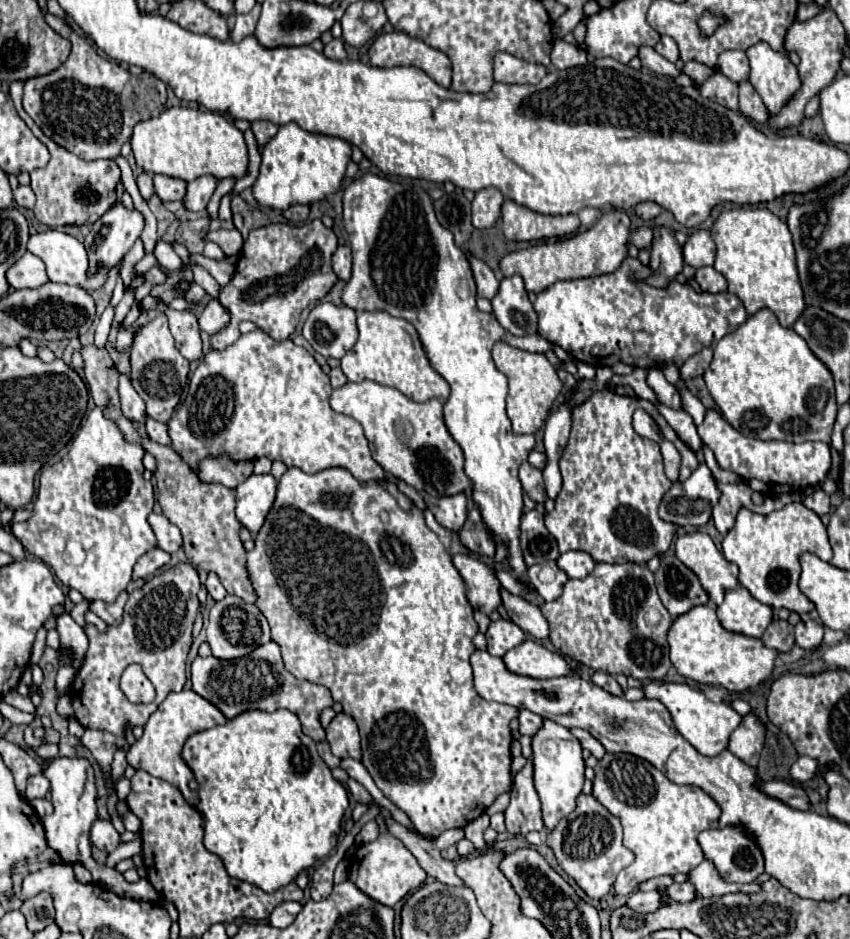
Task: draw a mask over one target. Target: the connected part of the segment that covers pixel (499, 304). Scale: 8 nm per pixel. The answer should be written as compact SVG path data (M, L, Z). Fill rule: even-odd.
M521 276L503 278L499 290L491 300L497 322L513 336L527 336L537 332L537 314L529 302Z

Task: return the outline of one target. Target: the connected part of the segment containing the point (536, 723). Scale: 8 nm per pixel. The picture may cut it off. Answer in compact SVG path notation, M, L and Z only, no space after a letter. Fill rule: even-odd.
M519 710L519 732L533 736L537 734L537 730L543 726L543 718L529 712L529 710Z

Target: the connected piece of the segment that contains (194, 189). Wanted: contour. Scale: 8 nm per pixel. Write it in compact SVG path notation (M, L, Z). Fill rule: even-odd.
M201 176L187 186L187 196L185 196L185 206L193 212L201 212L207 208L209 198L213 196L219 180L215 176Z

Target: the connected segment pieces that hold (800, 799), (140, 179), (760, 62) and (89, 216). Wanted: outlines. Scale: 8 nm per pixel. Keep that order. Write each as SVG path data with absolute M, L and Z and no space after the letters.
M759 780L759 790L765 792L767 796L775 798L775 800L785 802L791 808L809 810L809 798L807 798L807 794L803 792L803 788L799 788L799 786L791 784L791 782L781 782L781 780L765 782L765 780Z
M143 172L141 176L137 176L137 186L139 186L139 192L141 192L141 196L145 200L149 200L155 194L155 190L153 190L153 176L149 172Z
M757 42L745 50L749 58L749 82L765 102L771 114L777 114L789 100L789 94L797 92L801 78L787 54L777 54L767 42Z
M13 82L11 84L11 98L15 102L17 114L23 118L23 122L31 128L31 132L45 142L45 146L51 152L51 160L45 168L41 170L33 170L31 172L31 188L37 196L37 204L33 208L35 218L49 226L49 228L57 228L57 226L67 226L67 224L75 224L75 226L83 226L83 224L93 224L97 222L117 200L117 182L121 180L121 170L113 160L83 160L75 154L71 154L69 150L65 150L63 146L57 146L51 138L47 138L41 128L29 118L29 114L23 110L21 106L21 98L23 98L23 82Z

